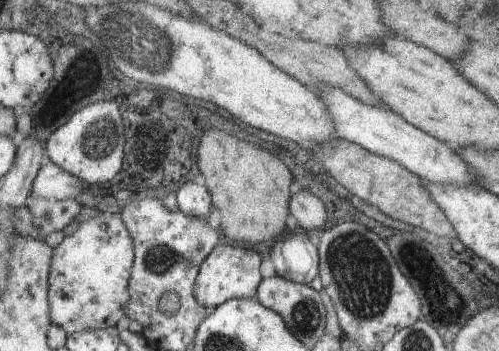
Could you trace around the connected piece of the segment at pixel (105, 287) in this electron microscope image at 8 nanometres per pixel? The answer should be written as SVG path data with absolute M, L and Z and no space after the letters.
M101 212L100 215L80 224L79 229L55 247L50 271L49 303L51 323L63 327L68 335L92 329L115 327L121 317L128 315L131 295L130 279L136 262L136 244L122 216Z

